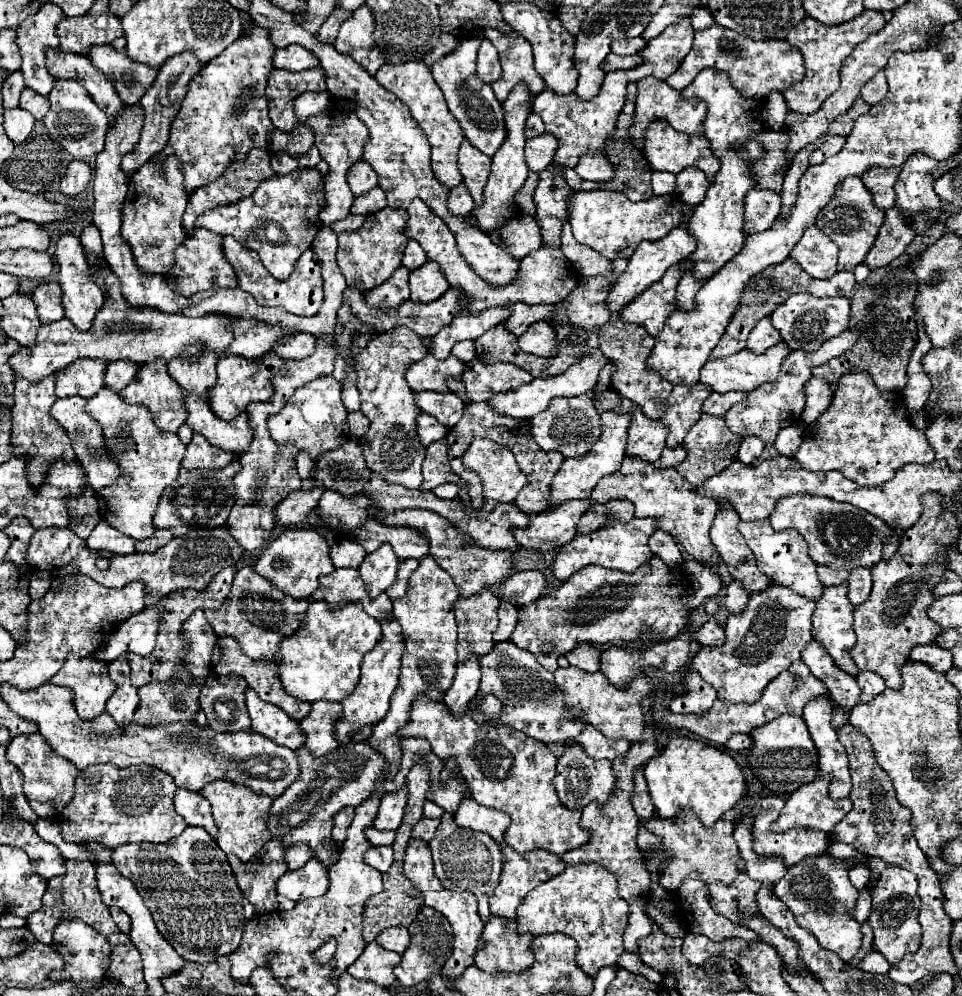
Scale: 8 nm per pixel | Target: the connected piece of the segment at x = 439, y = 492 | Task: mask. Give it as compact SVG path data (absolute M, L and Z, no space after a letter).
M442 484L433 490L434 494L443 499L453 499L458 495L459 489L454 484Z

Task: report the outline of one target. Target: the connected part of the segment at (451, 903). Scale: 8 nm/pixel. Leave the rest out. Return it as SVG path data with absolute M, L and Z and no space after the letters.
M440 890L440 892L422 892L422 906L430 906L434 910L438 910L442 916L448 918L448 922L452 924L454 928L454 950L452 950L452 956L448 958L448 962L442 966L442 974L448 978L448 980L456 980L460 978L460 974L472 966L472 960L474 960L474 954L478 950L478 944L480 944L480 936L482 936L482 920L478 916L478 908L476 908L476 896L470 894L470 892L452 892L452 890Z

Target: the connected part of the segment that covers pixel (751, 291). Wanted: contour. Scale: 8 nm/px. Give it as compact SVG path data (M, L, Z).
M788 258L786 262L778 264L778 266L770 266L766 268L762 274L758 274L756 278L750 280L748 288L744 290L742 294L742 302L734 314L734 318L730 320L722 340L718 342L718 346L712 350L712 356L710 358L724 358L724 356L732 356L740 350L744 350L746 346L746 338L750 334L750 330L756 326L758 320L770 316L780 304L784 304L794 292L808 292L816 298L832 298L832 296L848 296L856 286L856 278L854 278L854 272L838 272L836 276L828 278L828 280L818 280L818 278L812 278L810 274L806 274L796 260Z

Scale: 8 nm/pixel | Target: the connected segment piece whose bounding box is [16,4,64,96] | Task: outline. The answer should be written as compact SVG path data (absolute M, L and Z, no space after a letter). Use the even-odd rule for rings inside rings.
M44 4L36 14L30 14L22 24L20 28L16 30L16 44L20 48L20 54L22 54L22 66L20 66L20 72L24 74L24 84L42 94L42 96L48 96L52 86L54 86L54 78L48 74L46 66L44 66L44 48L58 48L58 36L56 36L56 24L64 18L64 12L56 6L56 4Z

